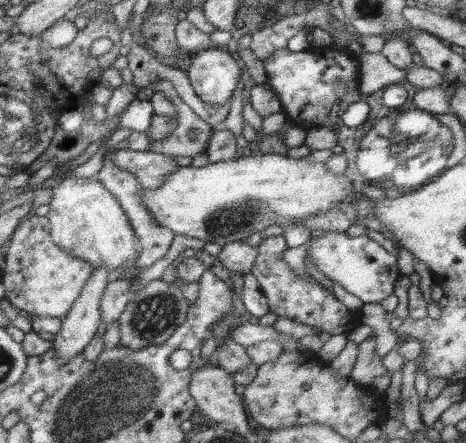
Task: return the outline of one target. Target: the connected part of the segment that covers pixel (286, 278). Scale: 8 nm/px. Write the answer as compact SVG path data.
M283 235L268 237L257 246L258 256L252 265L251 273L257 278L264 298L268 298L269 312L280 318L289 318L294 322L318 328L321 330L318 336L325 332L330 335L351 332L350 322L354 313L320 283L302 279L294 273L281 255L288 248Z

